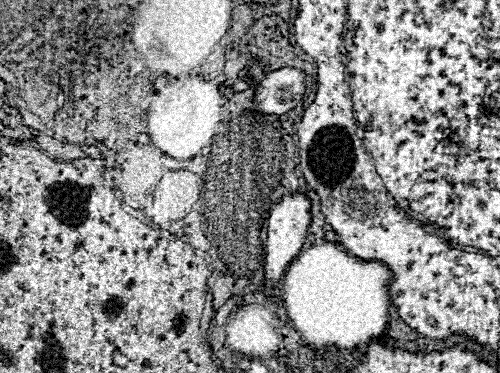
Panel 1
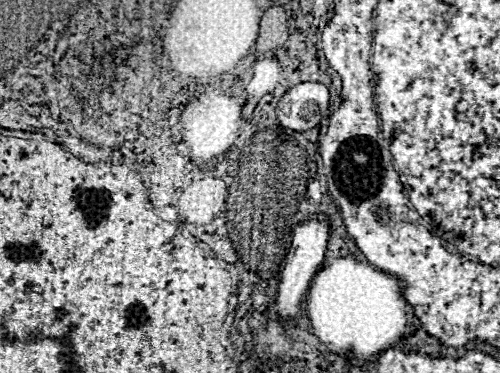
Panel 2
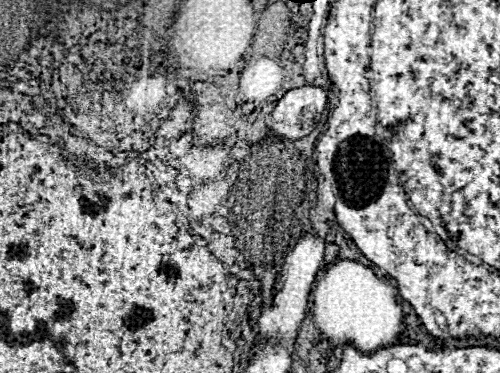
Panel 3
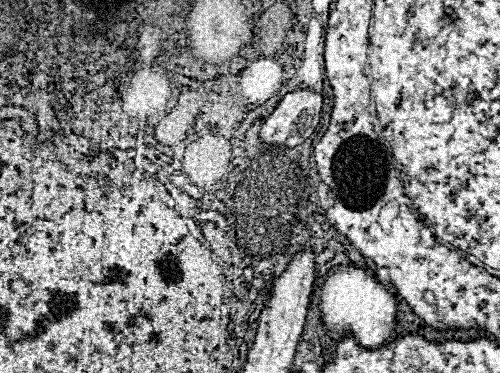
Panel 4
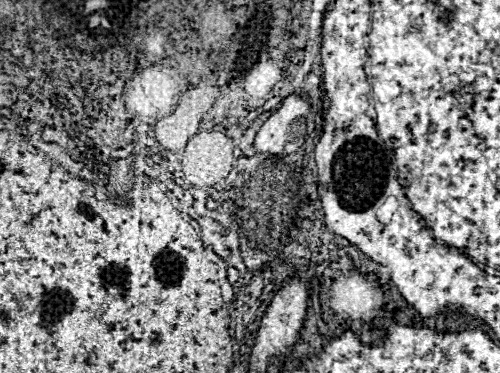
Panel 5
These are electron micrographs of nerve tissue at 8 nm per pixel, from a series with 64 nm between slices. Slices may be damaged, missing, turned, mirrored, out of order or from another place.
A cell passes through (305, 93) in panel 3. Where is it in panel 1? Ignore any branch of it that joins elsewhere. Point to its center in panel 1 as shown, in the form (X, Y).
(280, 92)

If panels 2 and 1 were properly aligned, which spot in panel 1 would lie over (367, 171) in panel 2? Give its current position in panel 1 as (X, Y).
(341, 159)

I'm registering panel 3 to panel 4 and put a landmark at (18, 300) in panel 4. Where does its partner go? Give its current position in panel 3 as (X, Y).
(18, 300)

